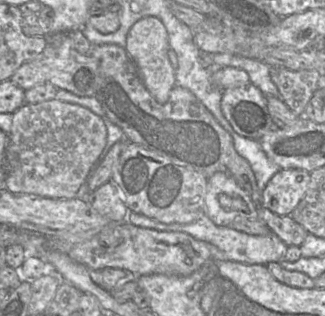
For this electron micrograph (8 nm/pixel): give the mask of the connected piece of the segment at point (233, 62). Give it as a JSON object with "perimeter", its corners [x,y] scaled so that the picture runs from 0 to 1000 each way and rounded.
{"perimeter":[[[665,168],[655,177],[662,212],[720,212],[757,225],[769,263],[797,278],[818,304],[862,310],[852,272],[831,244],[831,209],[809,193],[717,174],[702,168]]]}

